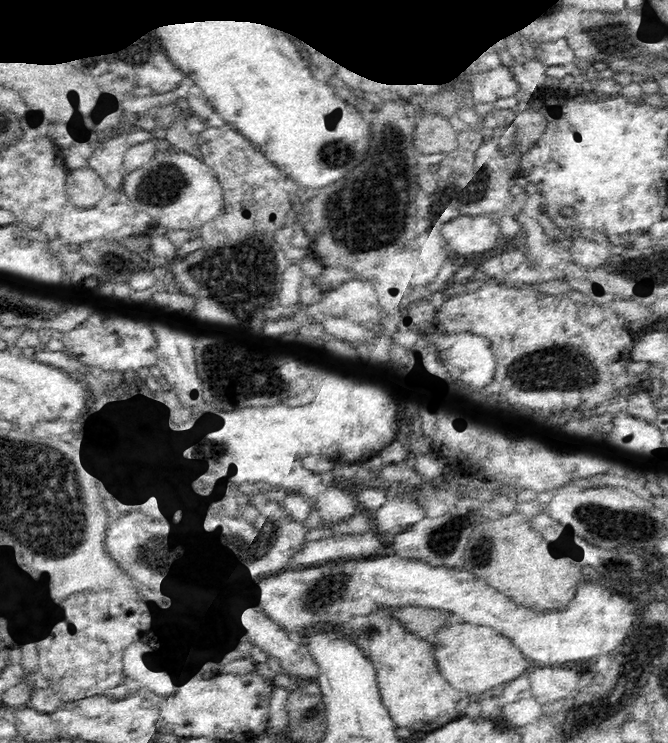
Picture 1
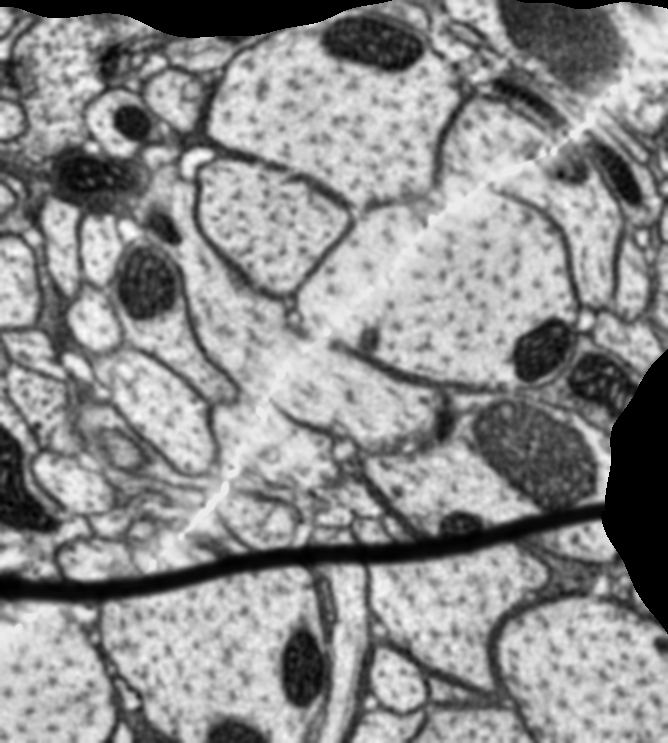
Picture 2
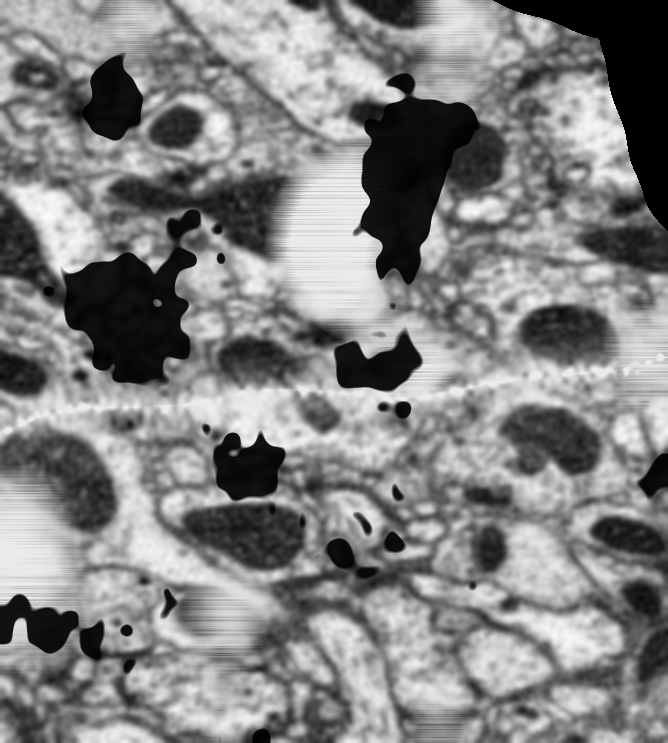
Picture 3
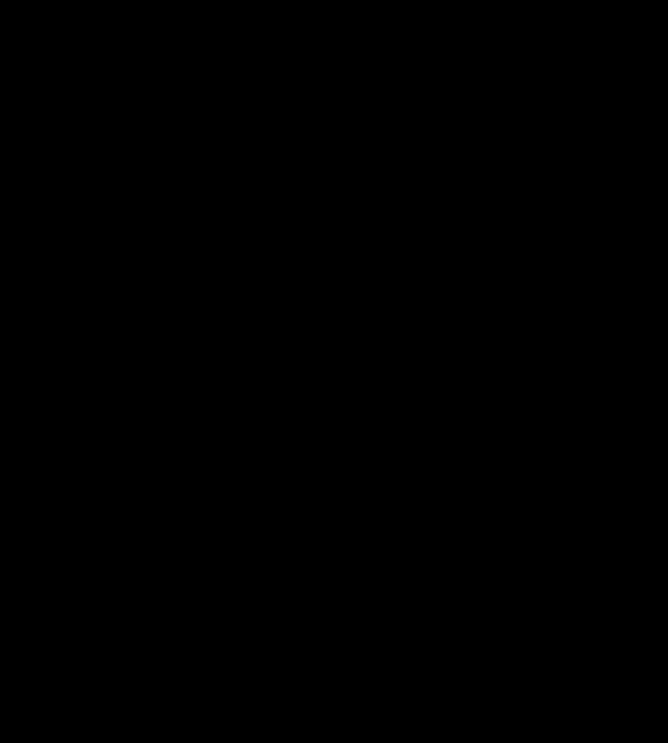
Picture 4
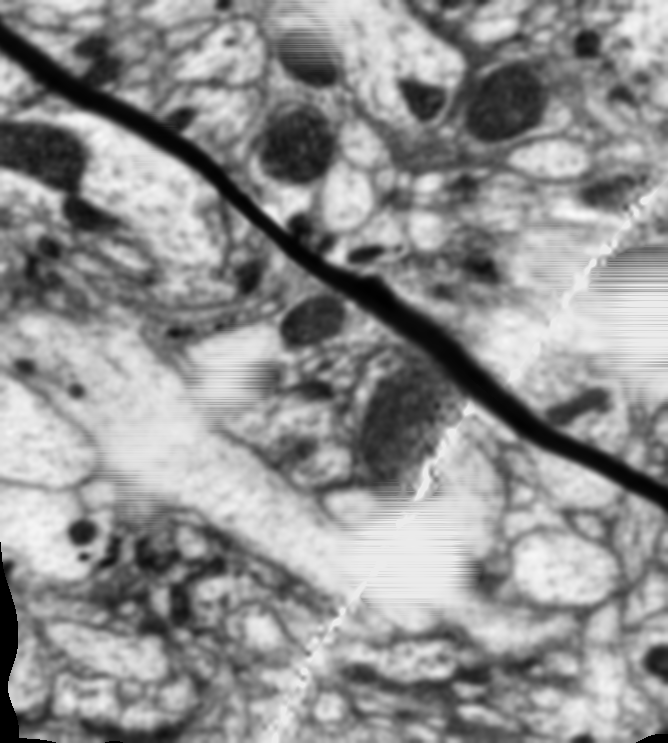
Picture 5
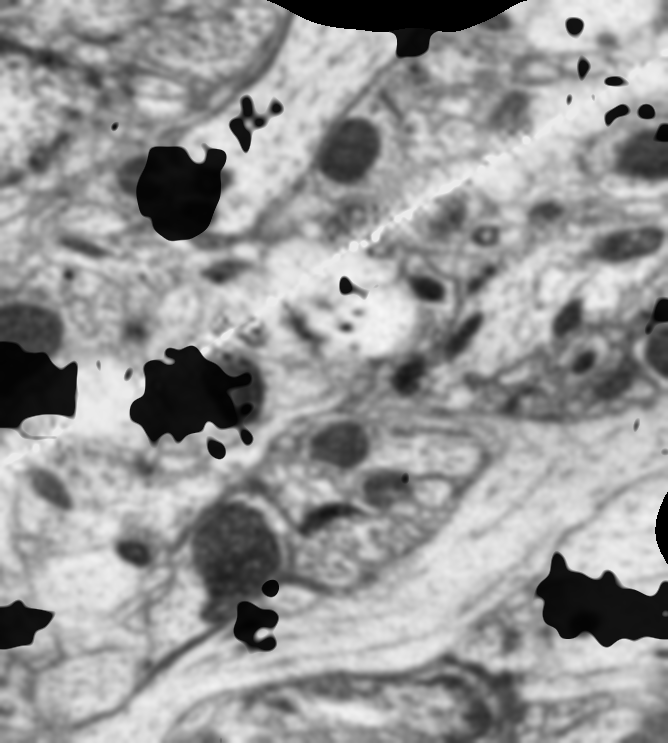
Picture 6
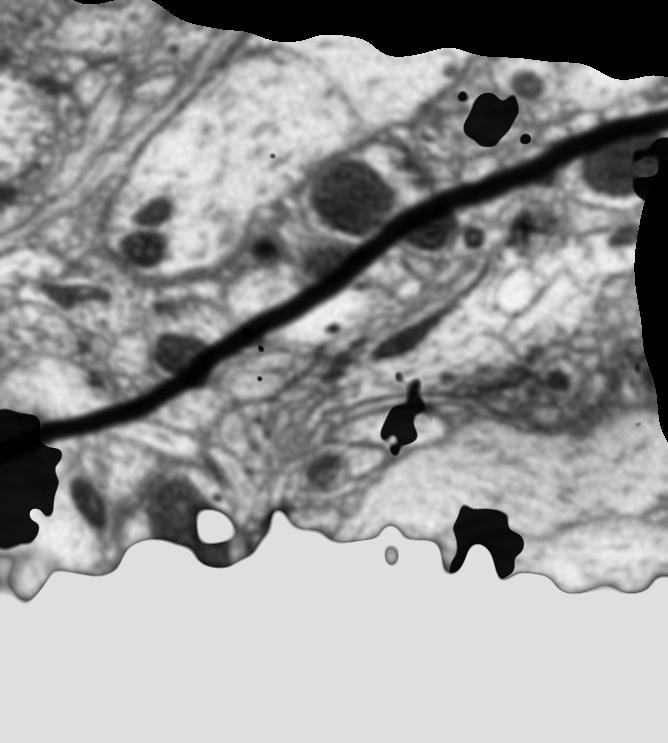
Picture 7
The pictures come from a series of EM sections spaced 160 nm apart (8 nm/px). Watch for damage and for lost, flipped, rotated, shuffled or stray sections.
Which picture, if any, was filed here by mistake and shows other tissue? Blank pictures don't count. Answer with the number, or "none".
2

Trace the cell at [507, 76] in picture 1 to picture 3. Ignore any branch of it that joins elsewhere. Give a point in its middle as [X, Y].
[511, 50]

